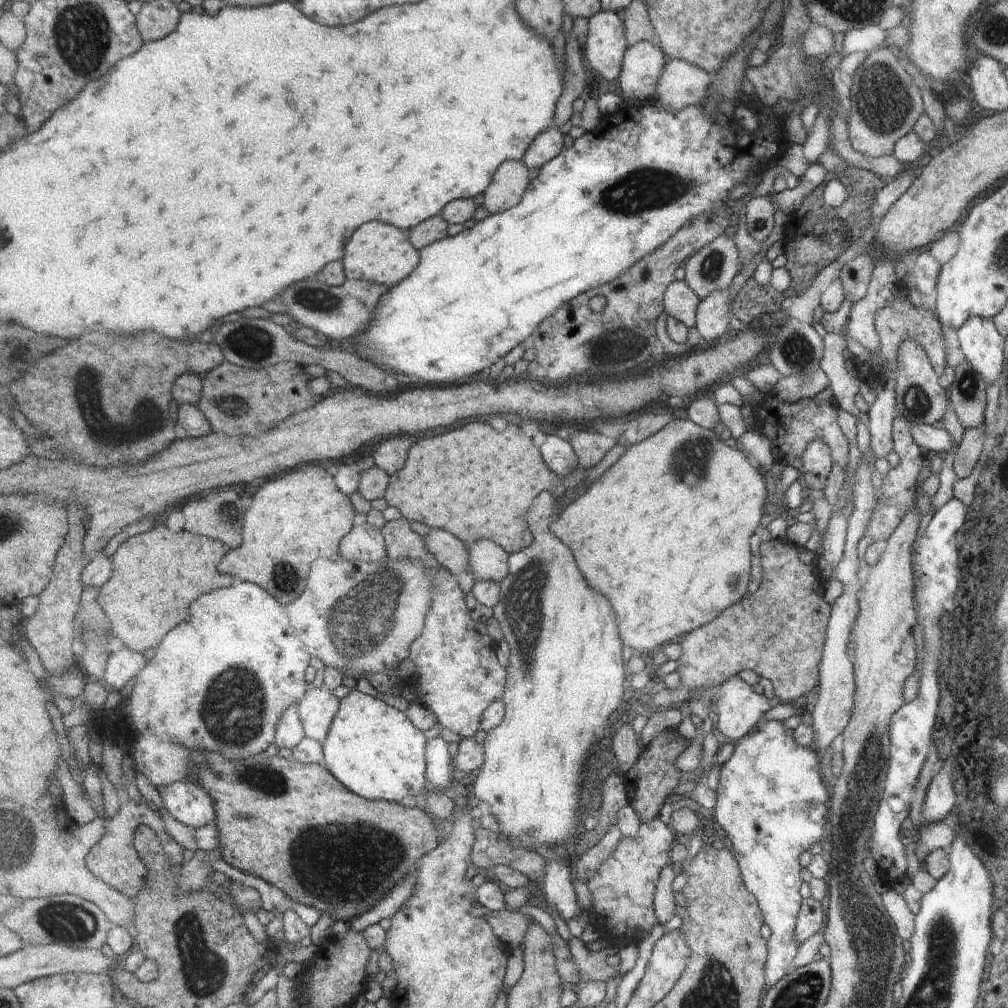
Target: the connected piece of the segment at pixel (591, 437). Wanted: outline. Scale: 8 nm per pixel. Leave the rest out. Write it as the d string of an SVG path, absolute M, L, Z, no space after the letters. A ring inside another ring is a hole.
M574 430L570 434L570 443L579 457L580 467L588 469L599 464L617 442L597 431Z

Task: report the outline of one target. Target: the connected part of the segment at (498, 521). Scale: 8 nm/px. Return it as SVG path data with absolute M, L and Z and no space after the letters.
M471 422L463 428L457 428L457 430L451 430L451 434L443 434L443 436L437 436L437 438L425 438L425 440L419 440L415 446L411 447L409 450L409 458L407 458L407 466L403 470L399 470L399 474L390 476L390 485L386 492L386 502L390 506L395 506L398 508L402 514L402 518L409 520L414 520L420 522L424 525L427 525L431 528L436 527L437 529L449 530L453 532L456 538L461 538L463 543L473 544L475 541L480 540L481 538L487 538L491 541L495 541L496 544L499 544L507 553L515 553L525 548L528 548L533 544L533 534L531 534L531 526L527 524L525 520L525 514L529 510L529 506L533 504L535 496L541 494L543 491L549 491L551 494L555 494L553 490L563 490L565 492L569 489L570 484L556 472L553 472L552 469L548 467L548 464L545 462L544 456L541 454L540 448L533 444L532 437L529 438L525 431L520 426L509 423L507 427L501 432L495 430L491 424L483 424L483 422Z

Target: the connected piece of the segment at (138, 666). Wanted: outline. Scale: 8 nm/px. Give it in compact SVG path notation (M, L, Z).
M125 646L123 650L111 654L108 659L105 681L114 690L120 691L133 678L137 679L139 674L143 673L143 668L147 666L147 656L143 652L135 652L135 650Z

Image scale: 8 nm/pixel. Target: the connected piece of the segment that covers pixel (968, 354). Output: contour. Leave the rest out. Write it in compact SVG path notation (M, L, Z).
M970 317L955 332L959 348L969 365L988 385L997 381L1003 363L1003 338L990 319Z

